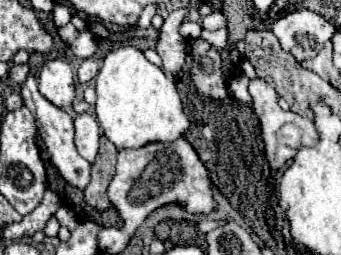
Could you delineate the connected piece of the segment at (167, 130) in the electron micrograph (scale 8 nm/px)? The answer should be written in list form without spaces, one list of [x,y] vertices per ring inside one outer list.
[[[122,46],[118,50],[112,50],[96,76],[96,114],[98,124],[102,126],[104,136],[116,146],[116,148],[140,148],[152,142],[174,142],[176,138],[186,136],[190,128],[190,120],[184,114],[184,106],[180,100],[180,94],[176,90],[176,84],[172,78],[168,78],[158,66],[148,62],[144,54],[132,46]]]

